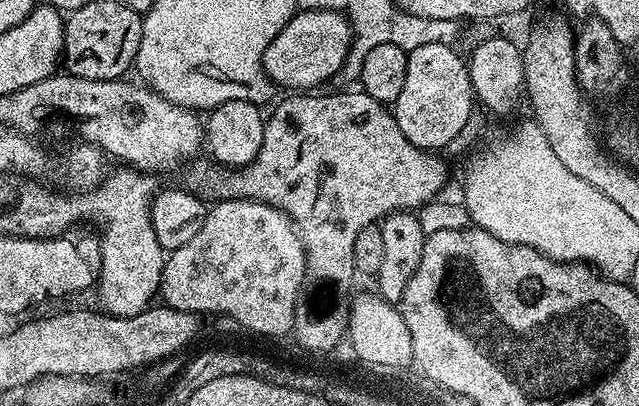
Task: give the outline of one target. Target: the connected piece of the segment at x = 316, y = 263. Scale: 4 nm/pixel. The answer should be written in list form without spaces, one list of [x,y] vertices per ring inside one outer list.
[[[339,90],[334,96],[313,96],[317,94],[289,94],[285,101],[274,110],[268,113],[265,121],[265,133],[263,134],[263,146],[259,150],[259,154],[251,163],[245,165],[244,168],[226,168],[218,166],[216,163],[209,164],[194,163],[189,173],[185,176],[184,187],[193,195],[204,198],[209,202],[219,200],[258,200],[264,204],[270,204],[287,213],[293,224],[297,227],[299,238],[305,247],[305,279],[311,285],[317,287],[315,294],[318,301],[332,301],[333,292],[341,292],[348,286],[352,280],[355,280],[353,263],[355,262],[355,237],[359,234],[359,230],[363,230],[363,226],[371,226],[385,219],[386,216],[393,212],[408,212],[410,210],[418,210],[425,204],[432,201],[437,191],[445,184],[445,179],[449,176],[449,168],[440,160],[440,155],[434,154],[429,150],[422,150],[414,146],[411,142],[407,142],[407,138],[403,134],[403,130],[399,130],[399,126],[395,122],[392,111],[386,105],[379,103],[375,98],[371,98],[360,90]]]

